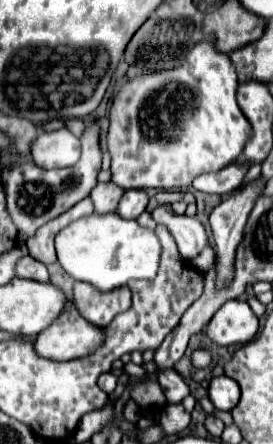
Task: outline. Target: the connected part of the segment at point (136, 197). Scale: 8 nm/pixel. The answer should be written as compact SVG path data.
M126 190L118 204L118 214L122 218L138 218L148 206L148 194L144 190Z

